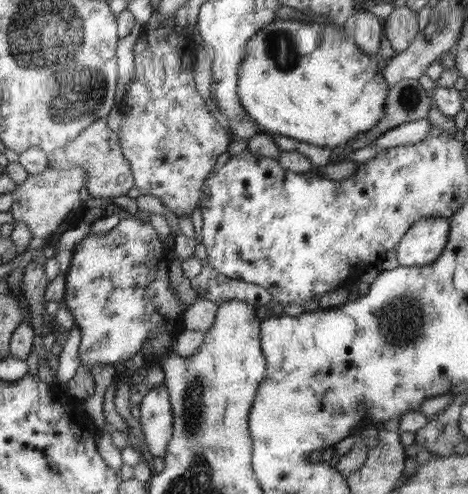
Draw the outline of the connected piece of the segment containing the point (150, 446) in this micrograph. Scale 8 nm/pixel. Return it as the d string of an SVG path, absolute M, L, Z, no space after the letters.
M162 384L151 388L138 404L148 455L163 457L173 438L173 409L169 388Z

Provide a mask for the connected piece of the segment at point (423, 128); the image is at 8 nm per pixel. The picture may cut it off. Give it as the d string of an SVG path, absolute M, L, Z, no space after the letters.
M427 118L407 122L396 128L390 128L388 132L382 134L380 138L376 138L371 144L380 147L380 150L414 144L414 142L424 140L432 132L432 128L435 127Z

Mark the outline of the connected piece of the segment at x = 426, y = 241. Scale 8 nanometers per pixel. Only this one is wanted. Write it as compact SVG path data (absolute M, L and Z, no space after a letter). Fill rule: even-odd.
M442 217L415 223L398 243L398 263L404 267L433 264L445 251L450 225L450 221Z

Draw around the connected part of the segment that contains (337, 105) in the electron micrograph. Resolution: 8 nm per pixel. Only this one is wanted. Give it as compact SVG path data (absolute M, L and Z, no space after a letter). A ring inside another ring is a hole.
M276 19L270 25L257 32L257 34L248 42L246 47L245 60L240 68L240 82L237 83L238 96L241 97L241 105L245 108L247 114L260 126L264 131L276 133L300 142L314 144L320 148L336 148L349 143L354 136L366 133L370 128L374 128L382 116L384 116L384 100L388 94L389 83L385 76L380 74L378 60L374 55L366 53L350 35L345 31L337 28L332 24L304 24L296 20Z

